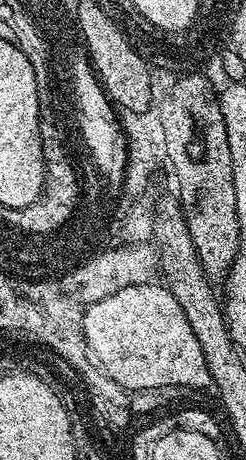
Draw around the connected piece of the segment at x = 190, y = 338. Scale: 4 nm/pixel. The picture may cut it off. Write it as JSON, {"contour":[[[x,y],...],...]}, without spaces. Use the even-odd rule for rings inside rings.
{"contour":[[[153,282],[151,284],[139,284],[138,286],[126,286],[119,289],[116,294],[110,294],[110,298],[102,298],[95,302],[85,312],[84,316],[84,340],[91,352],[95,363],[102,365],[106,375],[109,375],[114,382],[120,384],[120,387],[129,393],[150,390],[151,388],[174,388],[183,390],[183,388],[208,388],[213,387],[210,366],[206,366],[206,354],[202,354],[202,346],[198,346],[198,338],[194,338],[194,330],[190,330],[190,322],[186,322],[186,314],[182,314],[182,306],[178,306],[178,298],[163,283]]]}

